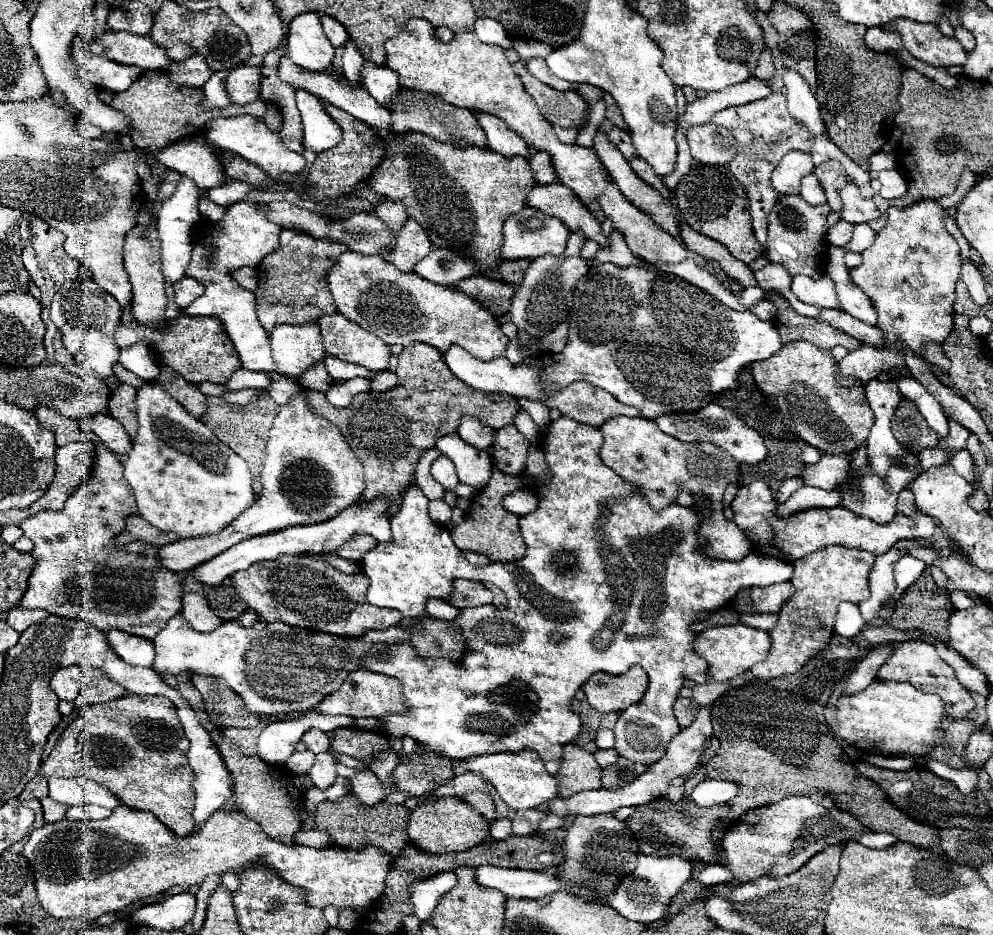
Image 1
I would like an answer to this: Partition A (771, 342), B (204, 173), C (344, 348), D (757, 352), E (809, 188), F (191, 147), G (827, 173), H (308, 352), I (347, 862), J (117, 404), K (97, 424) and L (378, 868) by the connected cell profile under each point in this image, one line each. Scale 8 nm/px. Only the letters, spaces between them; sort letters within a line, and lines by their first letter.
A D
B F
C
E
G
H
I L
J
K

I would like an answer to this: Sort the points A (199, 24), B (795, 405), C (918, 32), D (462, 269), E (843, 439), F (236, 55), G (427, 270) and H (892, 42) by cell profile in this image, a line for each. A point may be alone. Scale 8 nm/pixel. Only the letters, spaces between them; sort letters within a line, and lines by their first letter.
A F
B E
C
D G
H

